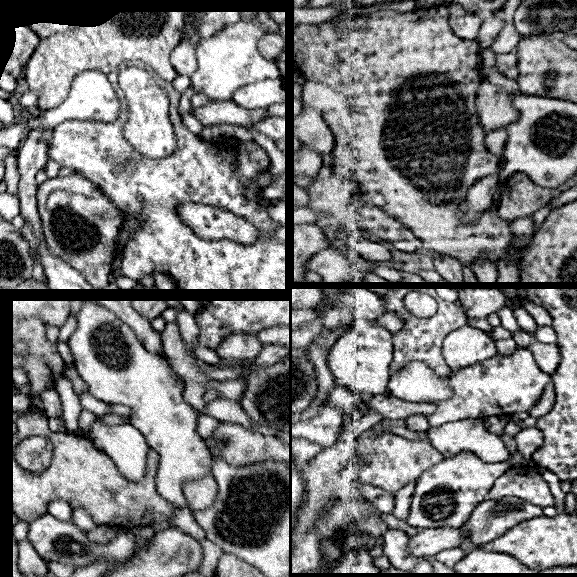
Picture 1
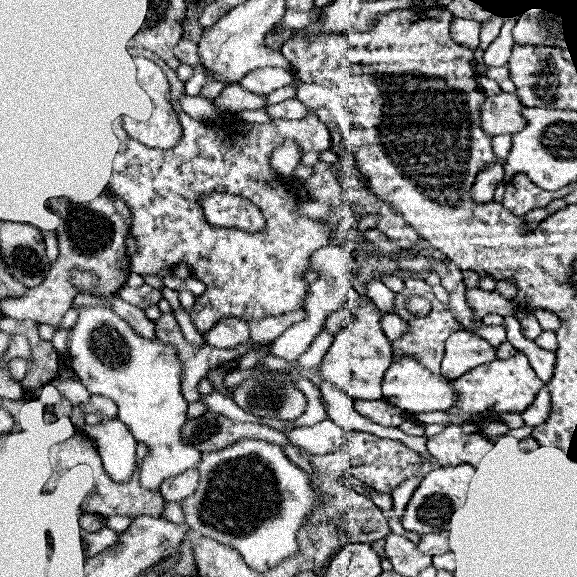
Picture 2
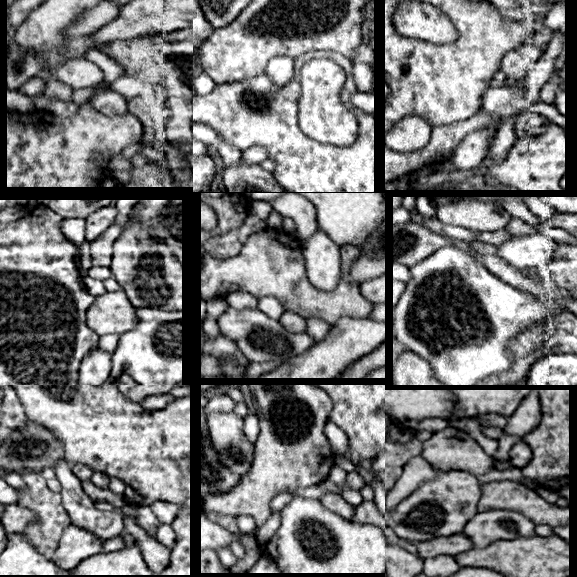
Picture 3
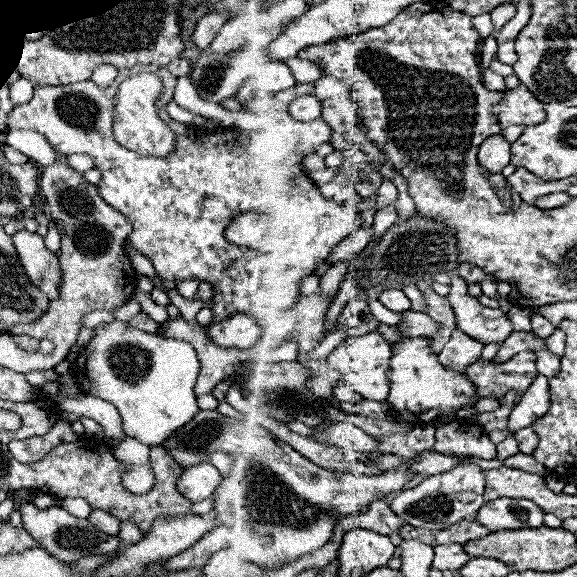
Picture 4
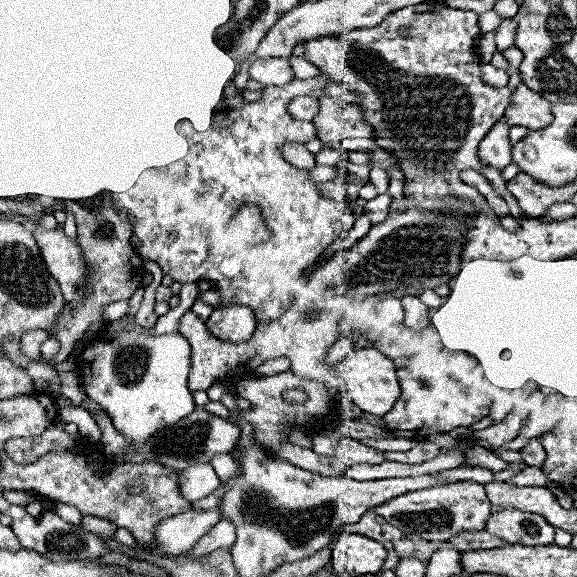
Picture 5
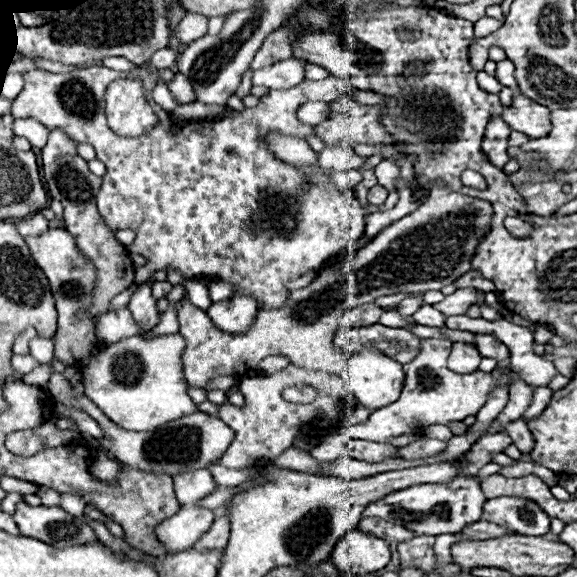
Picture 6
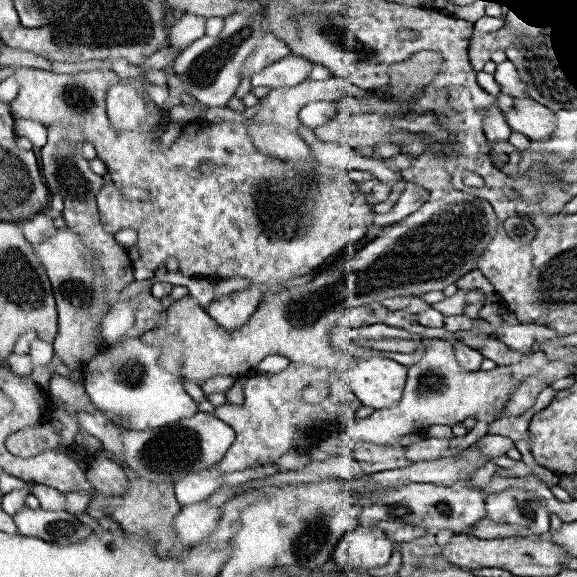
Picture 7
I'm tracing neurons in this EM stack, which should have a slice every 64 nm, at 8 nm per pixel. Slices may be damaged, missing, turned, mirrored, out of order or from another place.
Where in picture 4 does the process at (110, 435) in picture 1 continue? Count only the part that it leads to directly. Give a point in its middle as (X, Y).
(139, 481)

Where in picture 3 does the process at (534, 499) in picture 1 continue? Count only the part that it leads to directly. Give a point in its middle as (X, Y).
(506, 495)

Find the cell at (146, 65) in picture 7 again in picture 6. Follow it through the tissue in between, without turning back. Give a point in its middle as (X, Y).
(164, 58)

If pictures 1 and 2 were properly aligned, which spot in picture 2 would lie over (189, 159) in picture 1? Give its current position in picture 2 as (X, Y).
(194, 145)

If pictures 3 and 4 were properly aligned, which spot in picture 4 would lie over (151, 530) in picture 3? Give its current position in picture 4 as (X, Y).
(539, 331)

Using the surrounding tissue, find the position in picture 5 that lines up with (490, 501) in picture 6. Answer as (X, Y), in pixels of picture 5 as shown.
(496, 510)

